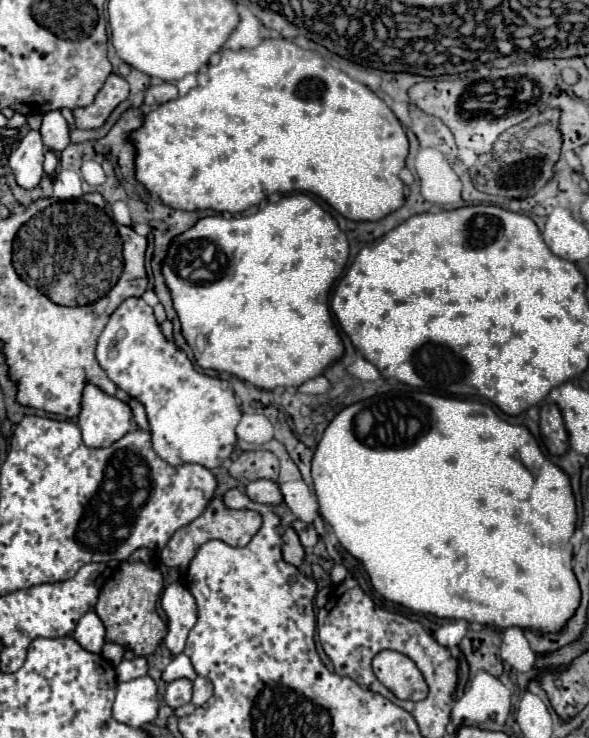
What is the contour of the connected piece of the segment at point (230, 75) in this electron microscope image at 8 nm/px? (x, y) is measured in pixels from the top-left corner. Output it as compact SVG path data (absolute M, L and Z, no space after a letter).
M279 38L279 40L263 40L257 48L243 48L243 50L227 50L223 48L219 52L219 62L215 66L205 66L197 74L197 88L189 90L185 96L169 100L165 104L159 104L151 112L145 114L145 120L141 128L133 130L129 134L129 140L135 146L135 178L149 190L151 194L157 194L163 204L177 208L177 210L215 210L215 212L245 212L251 206L259 206L269 194L273 192L306 192L319 198L323 198L327 204L331 204L339 214L343 214L349 220L381 220L387 214L401 208L405 202L405 184L399 180L399 170L405 166L409 142L407 136L397 120L397 116L391 112L391 108L365 84L351 80L345 72L329 66L321 56L317 56L311 50L303 50L295 46L291 40Z

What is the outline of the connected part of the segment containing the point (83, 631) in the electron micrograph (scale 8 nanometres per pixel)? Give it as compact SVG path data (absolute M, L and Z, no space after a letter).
M87 612L73 630L73 638L89 652L101 654L101 648L105 644L105 626L99 620L95 612Z

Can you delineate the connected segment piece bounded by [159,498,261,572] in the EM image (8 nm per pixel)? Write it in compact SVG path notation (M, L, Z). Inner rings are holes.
M213 498L209 502L209 506L205 508L205 512L193 520L191 524L187 524L185 528L179 528L171 540L167 542L167 546L161 550L159 558L161 562L165 562L167 566L173 566L173 568L179 568L181 572L187 570L191 558L195 556L197 548L201 544L205 544L207 540L223 540L225 544L229 546L247 546L249 540L257 534L257 530L261 528L261 514L259 512L253 512L253 510L229 510L221 498Z

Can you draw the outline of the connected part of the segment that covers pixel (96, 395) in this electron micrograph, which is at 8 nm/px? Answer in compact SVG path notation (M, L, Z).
M85 386L77 424L89 448L107 448L131 430L133 412L125 402L103 394L97 386Z

